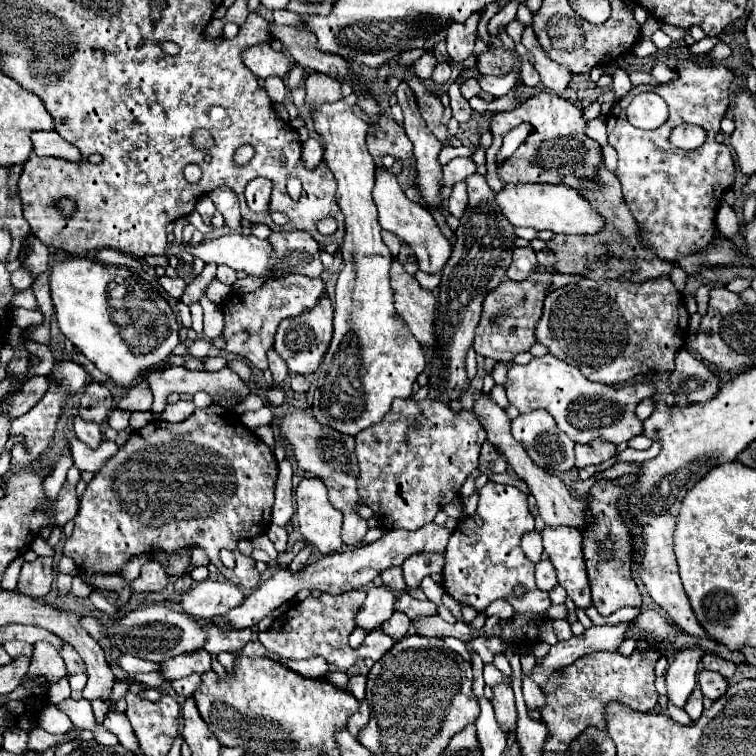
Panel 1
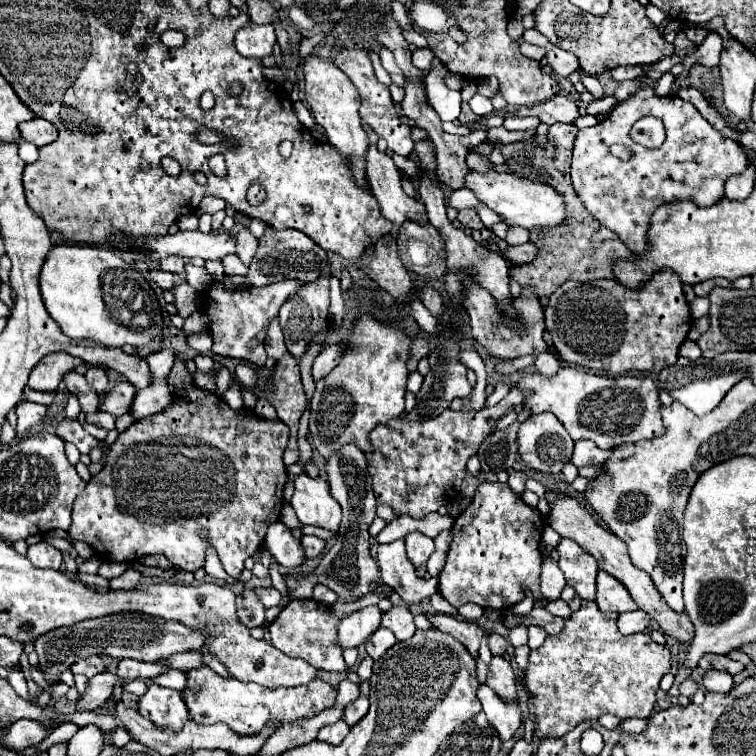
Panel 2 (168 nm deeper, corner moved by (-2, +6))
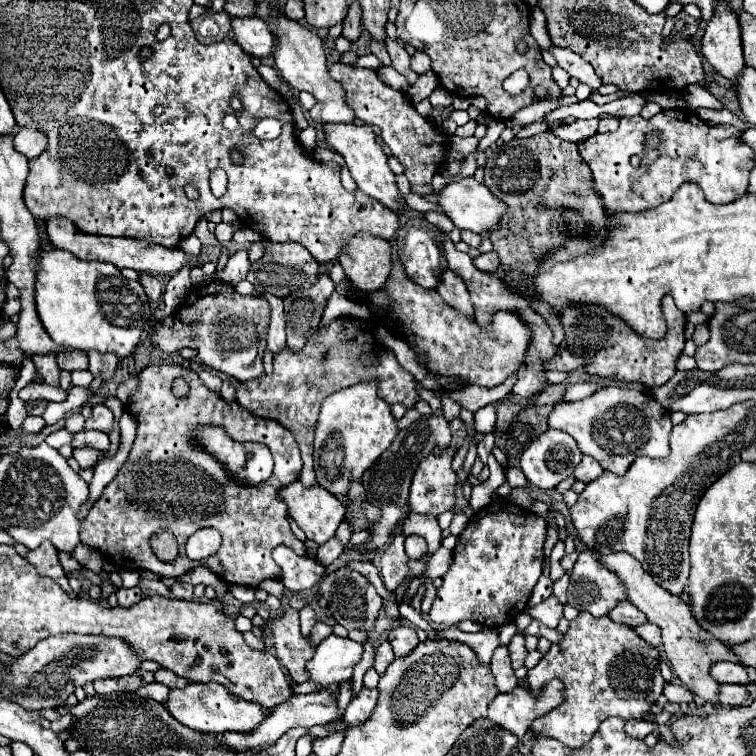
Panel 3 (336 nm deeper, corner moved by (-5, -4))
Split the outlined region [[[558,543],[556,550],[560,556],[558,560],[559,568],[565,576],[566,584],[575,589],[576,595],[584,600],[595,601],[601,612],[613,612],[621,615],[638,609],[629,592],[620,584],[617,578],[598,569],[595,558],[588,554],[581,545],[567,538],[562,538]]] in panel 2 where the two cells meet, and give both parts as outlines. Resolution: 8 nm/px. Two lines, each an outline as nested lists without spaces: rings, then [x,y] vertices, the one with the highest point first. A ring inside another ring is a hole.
[[[562,538],[558,543],[558,565],[565,576],[566,584],[574,588],[581,599],[594,601],[598,576],[597,561],[574,540]]]
[[[598,569],[596,579],[597,607],[601,612],[613,612],[621,615],[638,609],[637,604],[630,597],[629,592],[620,584],[617,578],[607,575]]]

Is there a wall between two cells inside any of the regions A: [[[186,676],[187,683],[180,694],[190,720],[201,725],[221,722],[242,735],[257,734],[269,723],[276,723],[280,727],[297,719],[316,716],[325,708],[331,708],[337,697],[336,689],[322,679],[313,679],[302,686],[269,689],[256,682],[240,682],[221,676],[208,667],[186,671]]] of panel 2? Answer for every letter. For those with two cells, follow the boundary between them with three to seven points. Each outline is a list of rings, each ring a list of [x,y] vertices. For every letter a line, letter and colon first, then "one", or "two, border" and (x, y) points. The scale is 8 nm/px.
A: one

